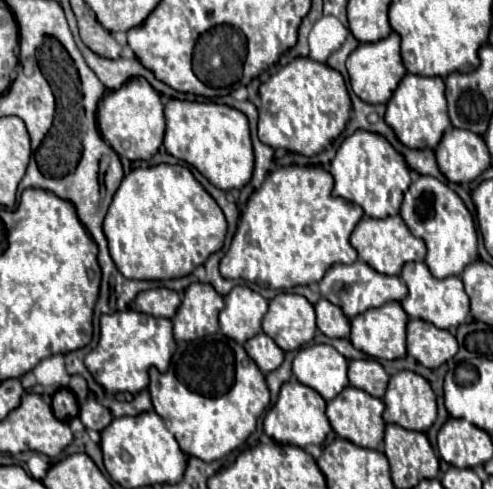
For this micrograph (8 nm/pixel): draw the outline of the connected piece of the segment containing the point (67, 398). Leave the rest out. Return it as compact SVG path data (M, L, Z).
M59 389L55 395L53 395L53 413L57 419L61 421L71 421L77 417L79 413L79 403L75 399L75 395L69 391L69 389Z

